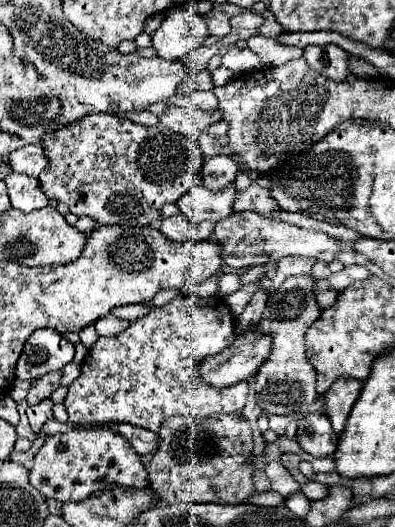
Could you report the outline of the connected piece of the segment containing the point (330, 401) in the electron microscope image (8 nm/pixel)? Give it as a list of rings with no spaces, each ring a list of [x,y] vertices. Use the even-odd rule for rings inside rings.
[[[339,378],[331,384],[329,392],[325,394],[325,412],[331,418],[331,424],[335,426],[337,434],[343,430],[347,416],[361,394],[361,388],[363,382],[355,378]]]

